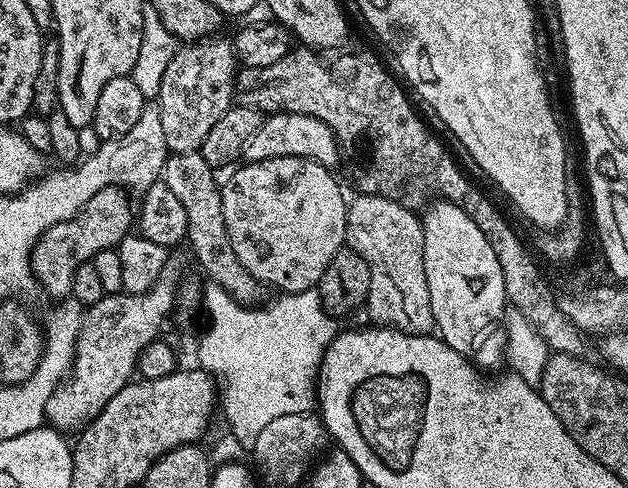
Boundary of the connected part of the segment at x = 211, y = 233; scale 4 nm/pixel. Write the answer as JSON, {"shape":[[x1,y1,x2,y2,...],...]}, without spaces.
{"shape":[[199,151,195,153,169,153,164,161,162,180,170,191,178,198,182,207,186,207,188,220,188,235,186,245,192,248,200,269,205,273,207,280,222,287,242,306,259,306,265,300,266,286,254,279,238,263,238,255,234,255,234,247,230,247,230,235,226,231,226,223,222,215,222,199,220,198,221,182,218,180,217,170,202,159]]}

